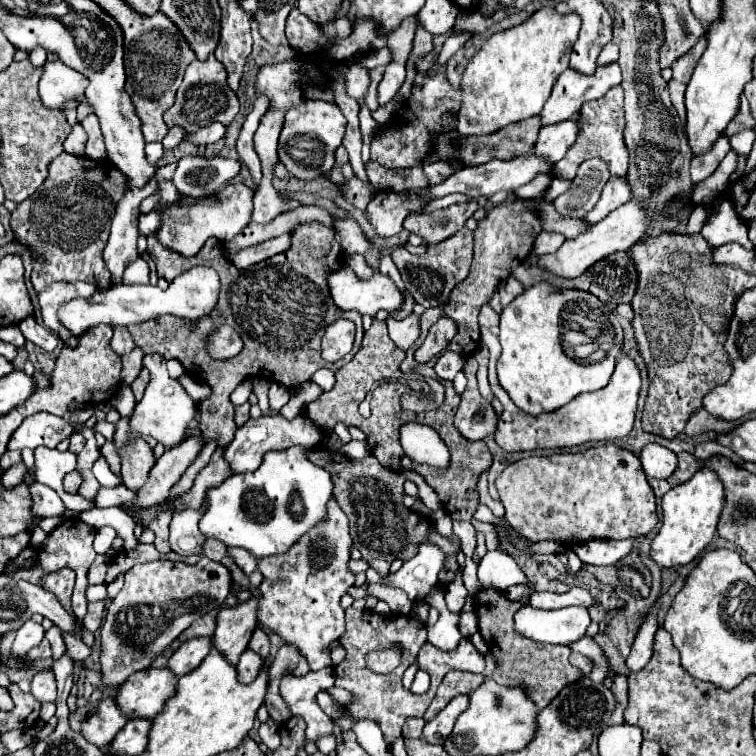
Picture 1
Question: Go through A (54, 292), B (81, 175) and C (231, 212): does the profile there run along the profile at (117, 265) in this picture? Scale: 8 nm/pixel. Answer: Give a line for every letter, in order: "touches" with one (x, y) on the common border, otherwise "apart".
A: apart
B: touches (108, 236)
C: touches (161, 180)

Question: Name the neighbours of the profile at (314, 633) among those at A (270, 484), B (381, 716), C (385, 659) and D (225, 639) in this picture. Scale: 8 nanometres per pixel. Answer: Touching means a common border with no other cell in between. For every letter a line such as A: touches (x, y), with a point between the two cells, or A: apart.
A: touches (278, 554)
B: touches (344, 625)
C: apart
D: touches (256, 610)

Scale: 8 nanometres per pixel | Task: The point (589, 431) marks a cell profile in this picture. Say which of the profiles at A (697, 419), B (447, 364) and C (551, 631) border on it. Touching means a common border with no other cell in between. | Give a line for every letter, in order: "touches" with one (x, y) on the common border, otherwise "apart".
A: apart
B: apart
C: apart

